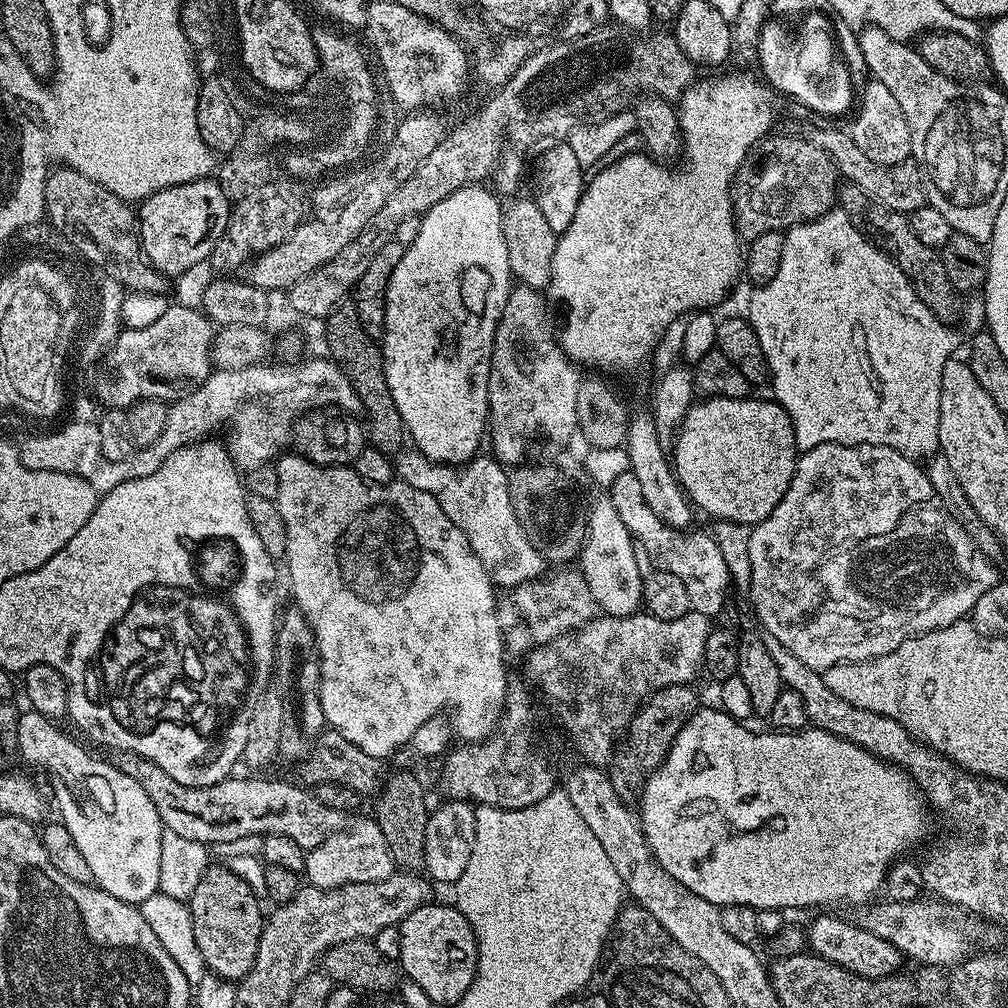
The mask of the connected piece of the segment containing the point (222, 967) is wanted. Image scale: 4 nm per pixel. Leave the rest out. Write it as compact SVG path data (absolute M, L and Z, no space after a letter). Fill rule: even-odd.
M209 866L202 874L202 882L194 886L194 894L188 897L186 903L194 922L194 942L198 942L205 969L223 980L243 980L254 966L262 938L266 919L265 909L260 909L262 900L228 866Z

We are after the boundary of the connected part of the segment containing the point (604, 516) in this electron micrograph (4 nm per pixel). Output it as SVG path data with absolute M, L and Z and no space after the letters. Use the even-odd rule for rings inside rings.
M604 490L588 500L588 528L578 557L578 570L594 594L597 609L606 616L635 616L644 603L644 577L638 558L634 558L637 541L628 532L626 522L618 518L611 495Z

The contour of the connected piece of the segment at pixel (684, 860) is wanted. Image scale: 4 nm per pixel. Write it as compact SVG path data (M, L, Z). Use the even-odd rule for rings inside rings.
M697 707L696 713L682 726L666 758L647 773L644 791L638 801L638 819L656 861L678 882L682 882L686 890L694 890L698 898L706 898L706 902L717 906L737 904L757 910L820 907L824 910L827 904L871 905L879 897L876 896L879 892L881 895L890 869L908 854L903 852L918 847L928 836L930 805L919 784L909 772L903 772L896 764L887 764L885 760L862 750L862 746L854 746L854 742L846 742L846 738L838 738L821 728L809 726L800 732L751 732L748 727L747 723L735 720L719 707Z

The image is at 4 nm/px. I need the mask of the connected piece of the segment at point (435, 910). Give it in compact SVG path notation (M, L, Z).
M430 902L414 914L406 914L406 918L400 921L398 927L400 930L400 958L398 968L401 973L404 972L411 983L418 985L422 994L432 1000L433 1005L448 1004L454 1006L470 990L470 982L474 982L476 973L476 963L478 962L478 946L474 938L474 930L470 930L470 922L451 903L436 904Z

